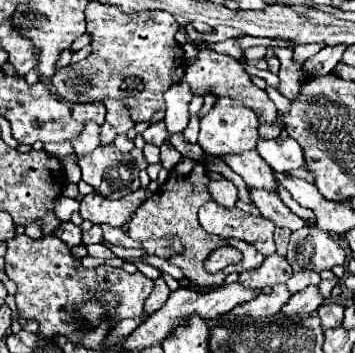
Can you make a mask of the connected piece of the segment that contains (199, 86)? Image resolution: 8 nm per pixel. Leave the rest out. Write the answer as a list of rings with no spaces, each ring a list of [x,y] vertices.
[[[202,46],[200,52],[198,52],[196,64],[192,64],[192,66],[186,68],[184,80],[190,84],[194,96],[204,98],[206,94],[212,94],[216,100],[220,100],[220,98],[240,100],[244,106],[250,106],[250,108],[254,110],[254,114],[258,116],[260,122],[266,122],[266,124],[274,124],[274,122],[276,122],[276,106],[274,106],[274,102],[268,98],[266,90],[260,90],[258,86],[254,86],[254,84],[252,84],[252,78],[250,78],[248,72],[244,70],[244,64],[238,62],[236,58],[232,58],[232,56],[218,54],[218,52],[208,50],[208,48]]]

